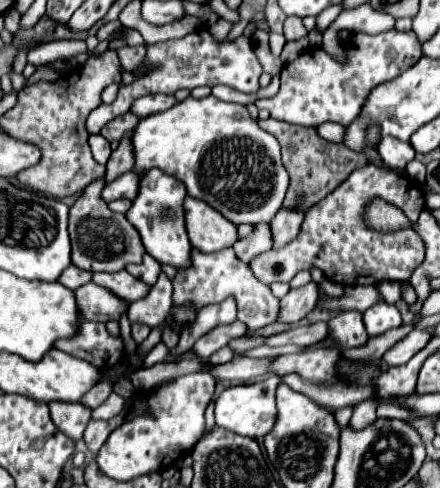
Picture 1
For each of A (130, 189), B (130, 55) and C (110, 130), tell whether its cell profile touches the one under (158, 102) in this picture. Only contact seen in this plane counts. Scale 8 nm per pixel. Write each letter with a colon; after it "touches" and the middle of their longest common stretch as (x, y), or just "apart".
A: apart
B: apart
C: touches (135, 114)

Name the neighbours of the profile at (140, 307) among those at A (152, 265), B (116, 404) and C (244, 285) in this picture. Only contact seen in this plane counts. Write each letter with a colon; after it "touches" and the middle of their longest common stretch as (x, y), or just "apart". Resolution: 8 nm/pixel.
A: touches (157, 279)
B: apart
C: touches (172, 293)

